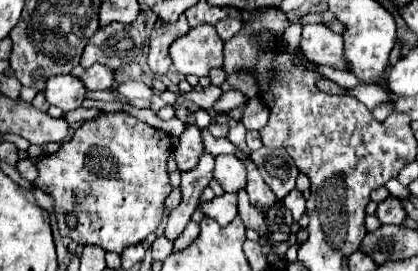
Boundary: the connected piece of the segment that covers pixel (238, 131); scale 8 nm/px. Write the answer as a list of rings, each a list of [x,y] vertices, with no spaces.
[[[222,115],[212,119],[212,123],[226,124],[229,127],[227,138],[234,143],[245,155],[250,156],[251,150],[247,147],[245,136],[246,128],[241,121],[235,121]]]

